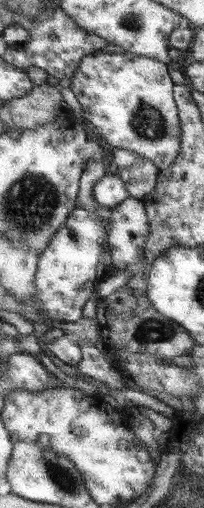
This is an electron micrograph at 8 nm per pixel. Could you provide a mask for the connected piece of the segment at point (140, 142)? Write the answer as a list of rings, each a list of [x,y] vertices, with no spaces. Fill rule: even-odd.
[[[95,51],[93,54],[86,56],[83,60],[81,60],[81,64],[79,70],[76,72],[76,75],[73,75],[73,78],[69,79],[71,83],[69,89],[76,95],[76,98],[82,105],[83,119],[89,123],[89,125],[93,128],[93,131],[95,131],[95,134],[99,137],[105,138],[106,141],[115,148],[134,151],[135,153],[150,159],[153,163],[155,163],[155,165],[158,165],[160,169],[163,170],[171,167],[176,162],[182,142],[180,111],[174,97],[174,88],[176,85],[173,83],[173,79],[171,79],[171,75],[169,75],[170,68],[172,68],[172,66],[167,66],[161,61],[137,56],[129,52],[124,52],[123,55],[119,55],[119,53],[101,53]]]

